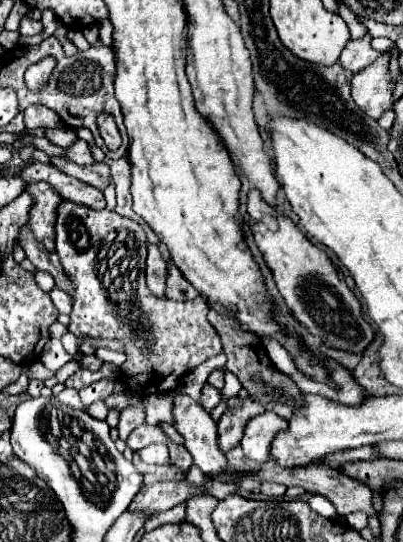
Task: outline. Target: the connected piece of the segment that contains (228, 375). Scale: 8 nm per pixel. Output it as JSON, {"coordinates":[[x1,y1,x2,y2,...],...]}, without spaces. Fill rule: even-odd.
{"coordinates":[[225,368,224,371,225,371,224,377,225,385,223,389,221,389,223,391,220,392,222,396,225,397,221,398,221,400,227,403,230,398,238,397,238,393,242,388,242,385,238,378,235,375,233,375,230,371,227,371]]}

